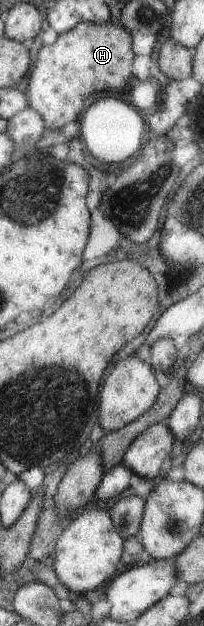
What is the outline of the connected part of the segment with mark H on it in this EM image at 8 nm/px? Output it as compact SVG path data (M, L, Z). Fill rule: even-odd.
M89 22L78 23L69 31L57 35L53 43L42 45L36 54L34 67L30 69L28 81L26 81L24 97L26 97L27 106L40 115L46 130L60 131L65 124L76 122L78 115L84 109L86 97L105 93L114 94L114 91L122 94L128 77L133 75L131 66L135 55L131 49L130 33L119 25L112 25L109 22L102 25Z

